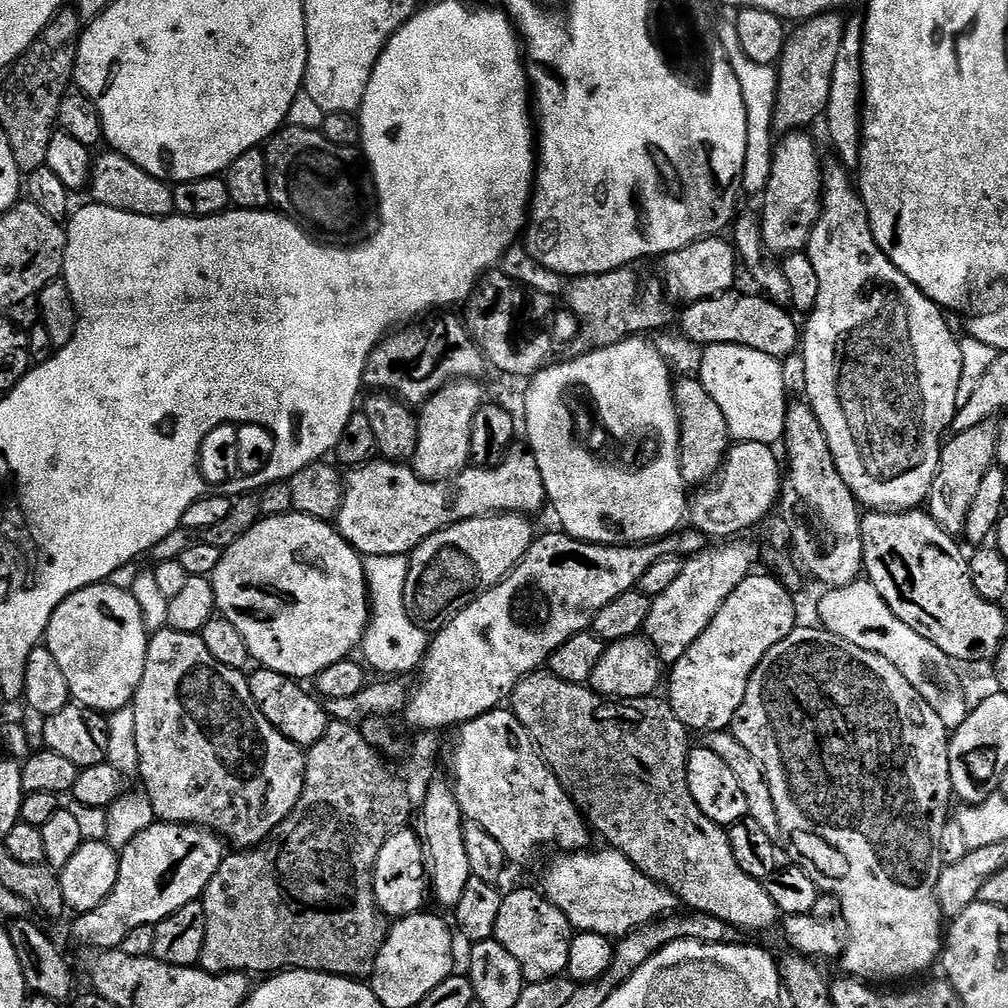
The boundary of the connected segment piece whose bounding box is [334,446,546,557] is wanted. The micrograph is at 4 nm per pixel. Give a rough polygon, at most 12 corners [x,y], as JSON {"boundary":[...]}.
{"boundary":[[534,454],[418,478],[351,469],[335,527],[361,556],[408,556],[449,524],[546,504]]}

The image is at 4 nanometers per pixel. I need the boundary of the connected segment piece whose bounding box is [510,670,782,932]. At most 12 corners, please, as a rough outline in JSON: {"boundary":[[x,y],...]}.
{"boundary":[[531,672],[510,710],[603,843],[685,909],[782,914],[694,802],[667,699]]}

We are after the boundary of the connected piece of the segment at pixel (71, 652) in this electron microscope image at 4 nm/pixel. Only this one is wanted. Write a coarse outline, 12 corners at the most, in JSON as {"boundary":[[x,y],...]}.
{"boundary":[[91,584],[47,639],[72,700],[131,705],[150,633],[131,592]]}

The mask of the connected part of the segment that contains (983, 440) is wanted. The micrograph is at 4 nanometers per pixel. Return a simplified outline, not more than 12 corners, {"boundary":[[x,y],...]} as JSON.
{"boundary":[[996,424],[957,432],[941,447],[926,511],[964,536]]}

